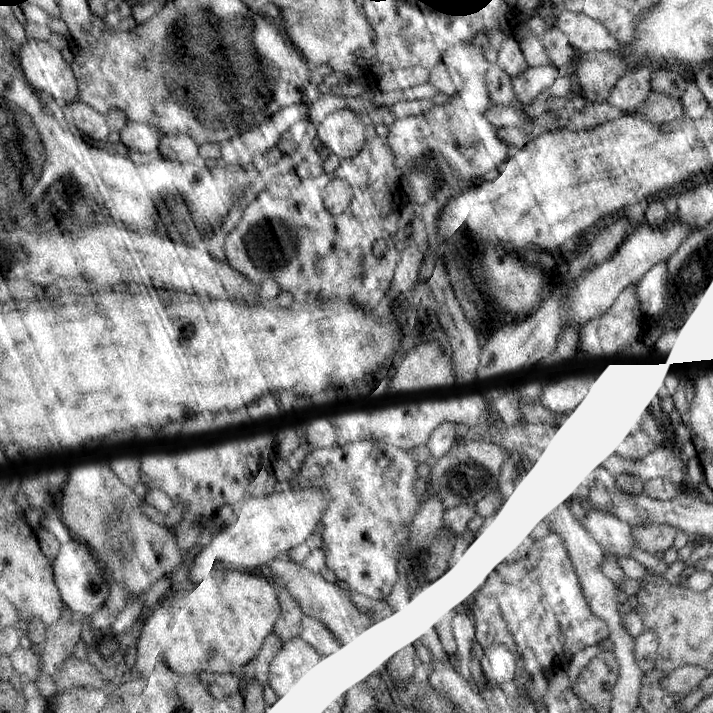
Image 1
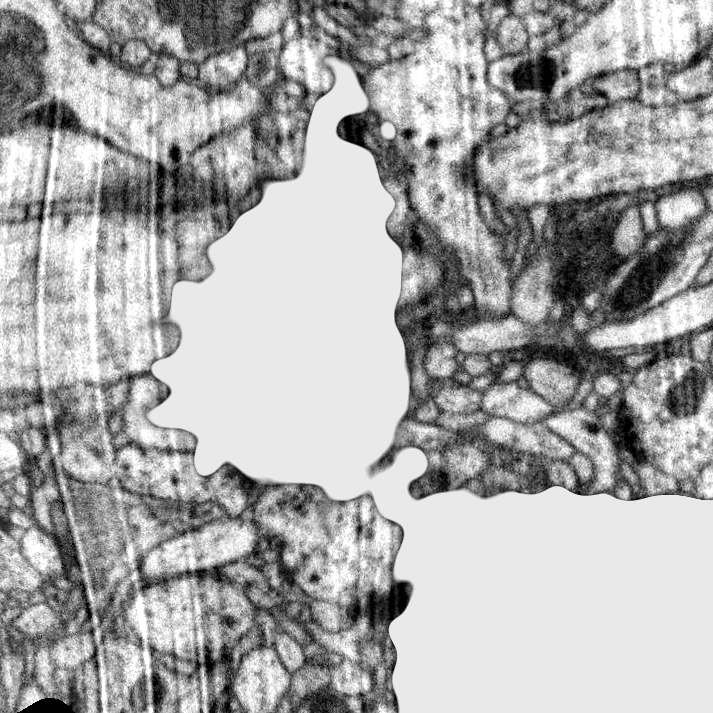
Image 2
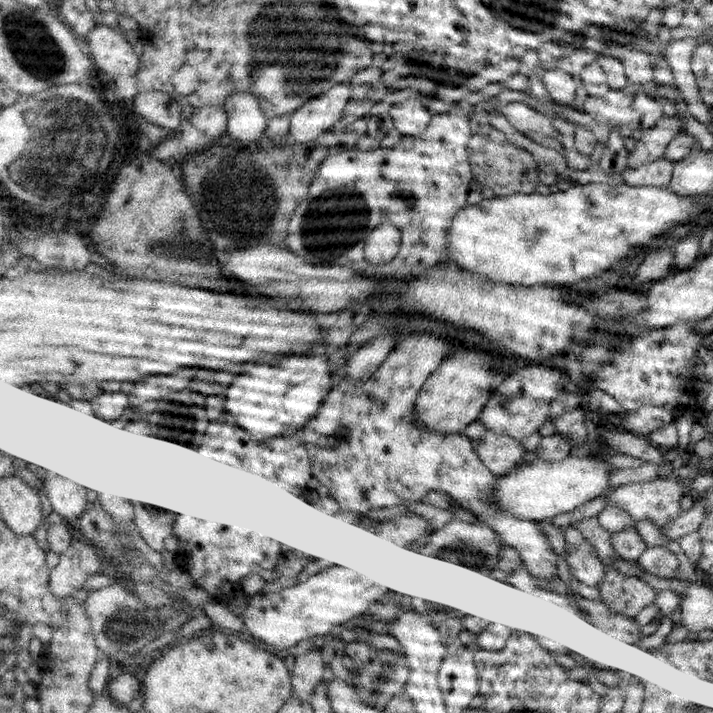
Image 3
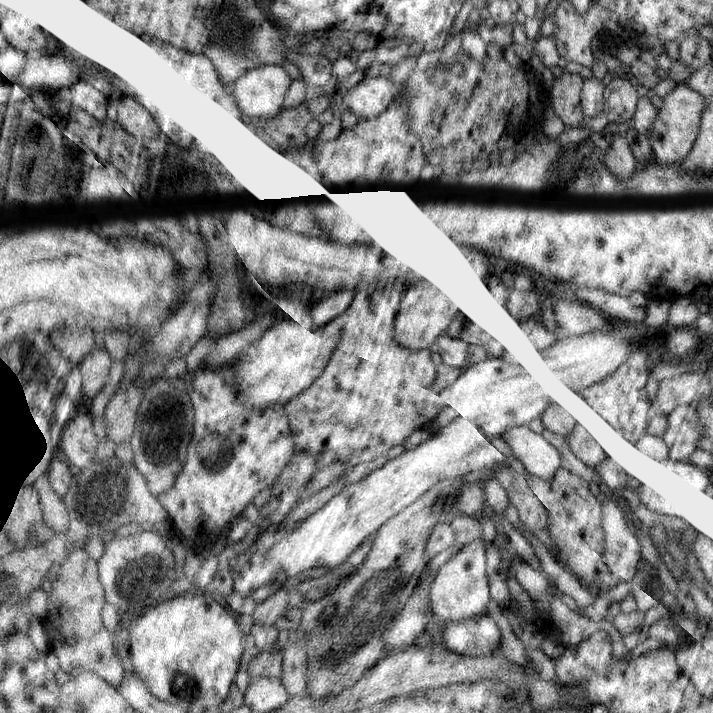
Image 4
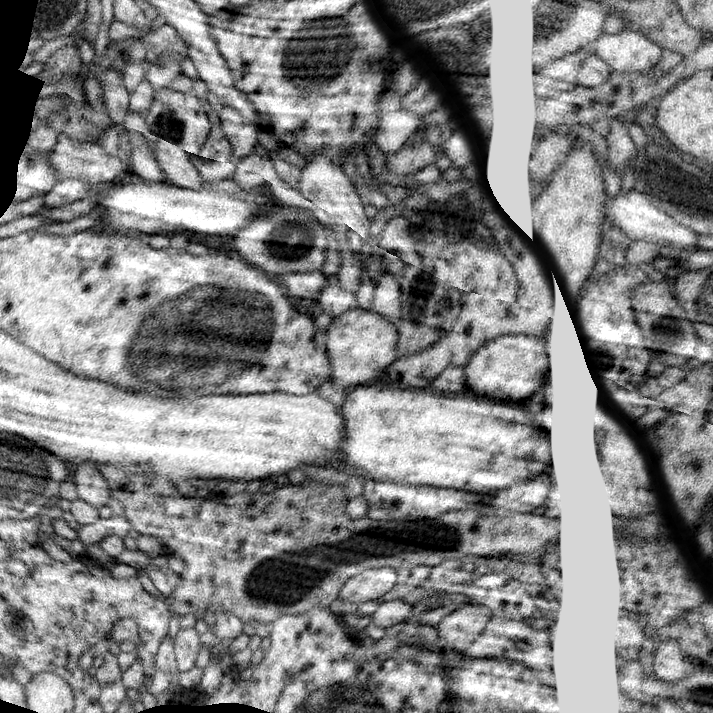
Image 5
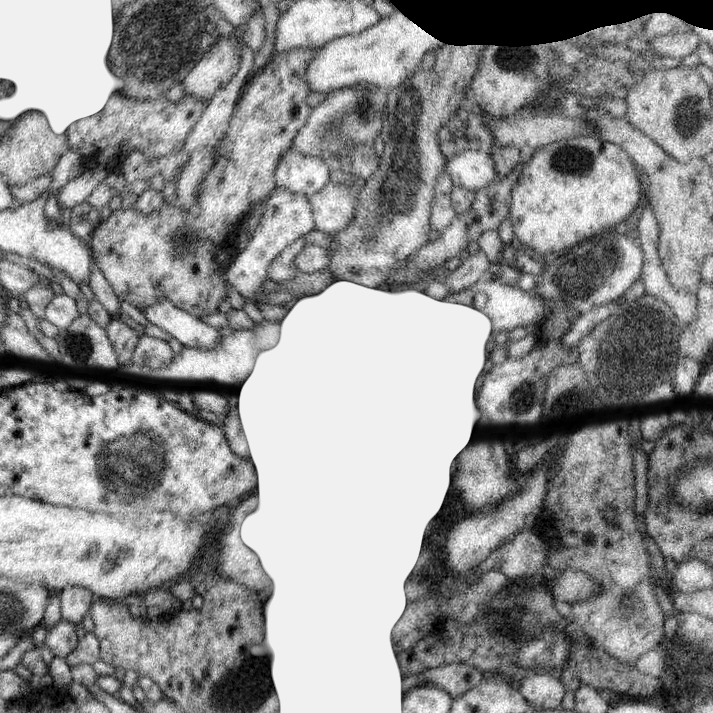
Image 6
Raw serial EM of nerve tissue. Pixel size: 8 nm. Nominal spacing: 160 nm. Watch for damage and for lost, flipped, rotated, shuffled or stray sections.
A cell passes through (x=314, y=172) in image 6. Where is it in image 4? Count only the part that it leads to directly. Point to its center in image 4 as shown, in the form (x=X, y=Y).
(x=481, y=638)

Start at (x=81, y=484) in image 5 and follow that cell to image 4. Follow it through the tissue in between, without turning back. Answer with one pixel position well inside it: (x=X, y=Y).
(x=621, y=161)

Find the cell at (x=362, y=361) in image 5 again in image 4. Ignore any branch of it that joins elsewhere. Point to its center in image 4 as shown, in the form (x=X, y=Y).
(x=430, y=306)

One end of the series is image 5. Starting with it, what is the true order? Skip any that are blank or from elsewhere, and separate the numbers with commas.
5, 6, 4, 3, 1, 2

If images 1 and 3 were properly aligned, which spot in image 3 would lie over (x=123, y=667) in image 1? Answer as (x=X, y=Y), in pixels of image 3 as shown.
(x=138, y=706)

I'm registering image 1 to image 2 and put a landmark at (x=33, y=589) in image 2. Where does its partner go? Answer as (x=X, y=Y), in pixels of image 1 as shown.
(x=51, y=632)

